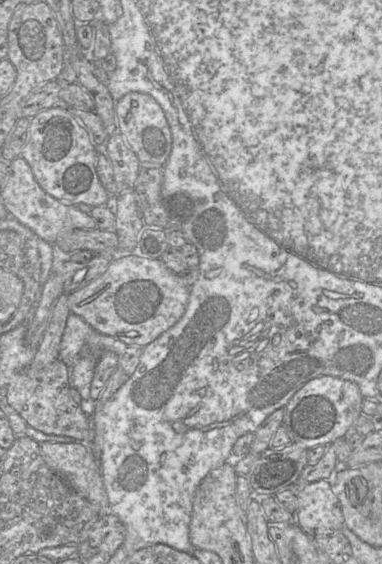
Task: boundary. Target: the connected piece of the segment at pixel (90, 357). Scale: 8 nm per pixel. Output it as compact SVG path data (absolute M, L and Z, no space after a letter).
M70 313L59 345L59 360L63 361L68 367L70 386L78 390L83 400L88 400L90 398L90 389L95 367L100 356L105 351L112 351L120 356L127 347L128 345L122 341L99 333L82 317L75 313Z

